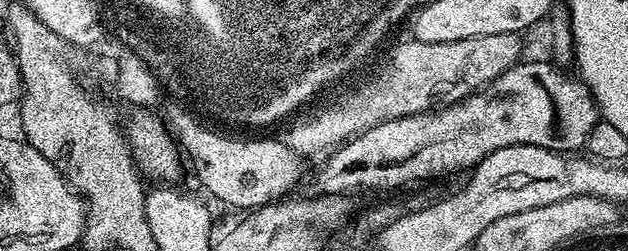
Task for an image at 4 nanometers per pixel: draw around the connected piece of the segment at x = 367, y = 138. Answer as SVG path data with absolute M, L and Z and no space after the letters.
M527 60L519 61L517 66L508 68L496 80L492 80L487 86L483 86L474 94L463 98L460 102L454 102L451 106L443 106L435 108L425 114L413 114L404 118L397 118L388 122L381 122L372 128L368 128L363 134L355 134L349 142L343 142L341 146L329 151L325 155L326 163L315 172L310 178L311 195L317 196L320 194L345 194L347 196L357 195L357 190L382 190L385 186L394 186L397 182L416 182L420 178L430 178L433 174L440 174L444 170L458 170L461 166L473 168L478 163L483 162L492 152L496 152L500 148L508 148L509 146L519 146L520 144L528 144L529 146L539 146L540 148L548 148L559 152L578 152L583 149L588 140L588 132L592 132L592 128L600 120L598 106L594 103L594 97L586 83L581 77L575 76L573 73L565 74L553 61L550 60Z

